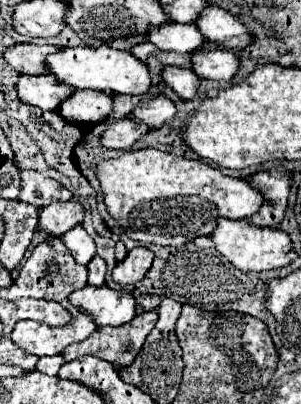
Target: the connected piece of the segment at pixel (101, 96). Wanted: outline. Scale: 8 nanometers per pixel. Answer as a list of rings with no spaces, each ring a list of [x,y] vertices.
[[[73,91],[73,97],[61,105],[59,113],[67,121],[97,125],[113,111],[113,97],[97,91]]]

